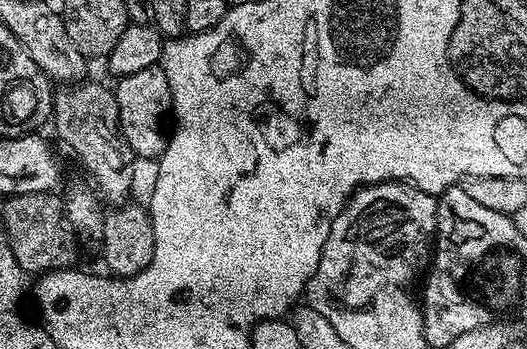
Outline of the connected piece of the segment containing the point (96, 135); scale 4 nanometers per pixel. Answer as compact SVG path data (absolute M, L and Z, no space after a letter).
M89 81L65 84L54 91L53 124L55 120L58 136L75 152L90 176L95 178L100 197L108 205L121 205L131 193L132 162L136 156L120 128L114 91Z

